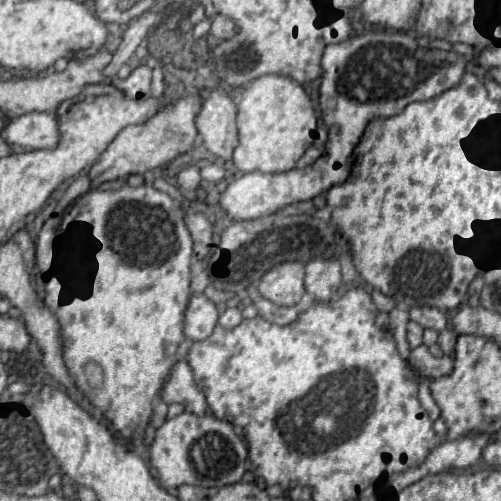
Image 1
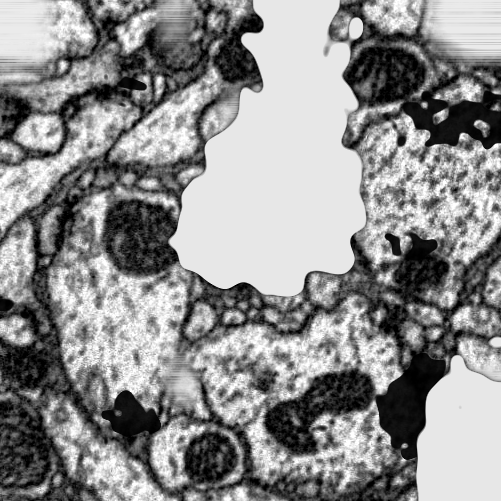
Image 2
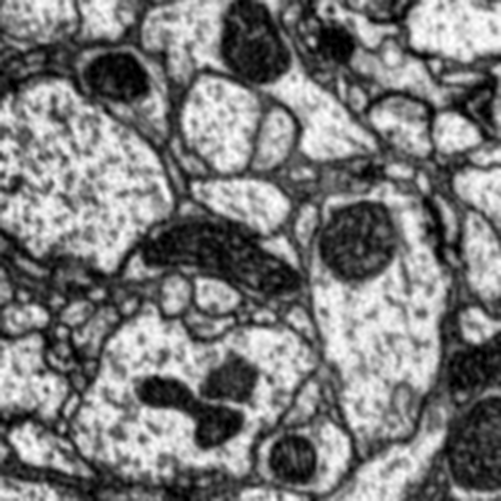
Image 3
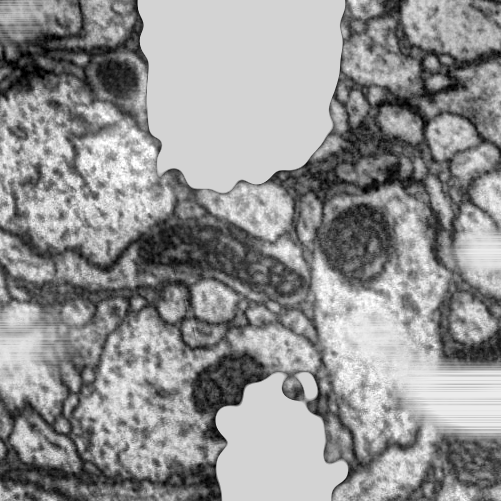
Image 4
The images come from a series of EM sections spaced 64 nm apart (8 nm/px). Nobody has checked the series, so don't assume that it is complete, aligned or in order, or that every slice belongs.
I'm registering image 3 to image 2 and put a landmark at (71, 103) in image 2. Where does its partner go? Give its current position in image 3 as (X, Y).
(429, 103)

